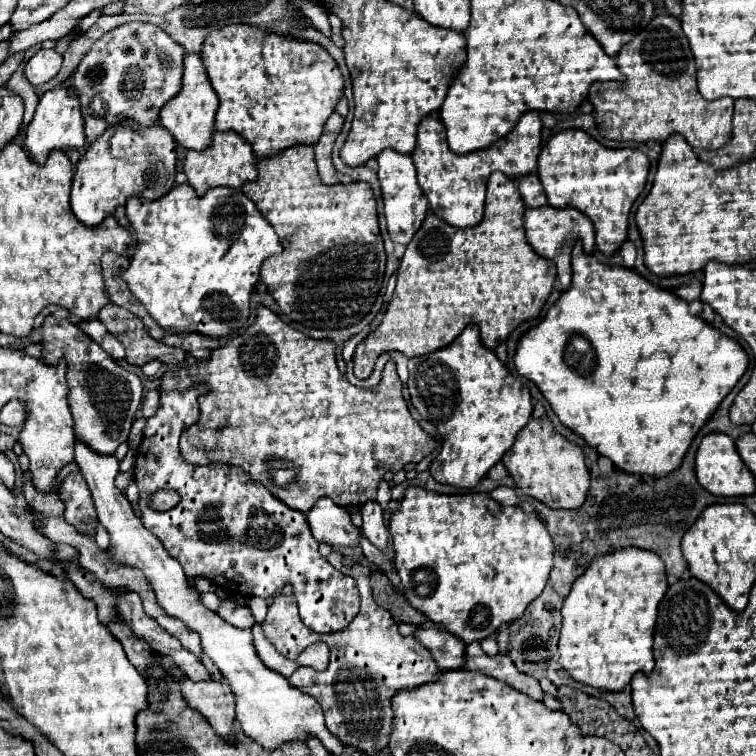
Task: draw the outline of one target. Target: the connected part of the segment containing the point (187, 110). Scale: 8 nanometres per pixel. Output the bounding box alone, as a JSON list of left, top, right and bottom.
[159,52,219,150]

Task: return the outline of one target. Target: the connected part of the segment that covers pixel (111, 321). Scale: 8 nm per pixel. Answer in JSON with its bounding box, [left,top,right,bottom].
[99,302,185,366]

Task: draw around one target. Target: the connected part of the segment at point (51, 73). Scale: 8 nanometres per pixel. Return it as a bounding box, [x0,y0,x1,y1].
[25,48,61,86]

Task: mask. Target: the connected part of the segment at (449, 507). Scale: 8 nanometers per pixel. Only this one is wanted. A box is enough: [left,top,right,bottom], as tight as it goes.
[389,486,555,644]

